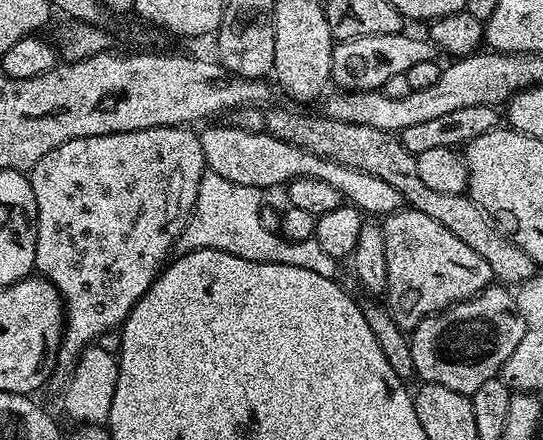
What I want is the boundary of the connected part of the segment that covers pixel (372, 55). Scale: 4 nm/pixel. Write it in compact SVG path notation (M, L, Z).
M399 31L334 43L332 83L346 92L375 92L384 89L385 83L395 78L395 74L405 74L411 66L434 59L435 49L428 39L405 35L404 31Z

